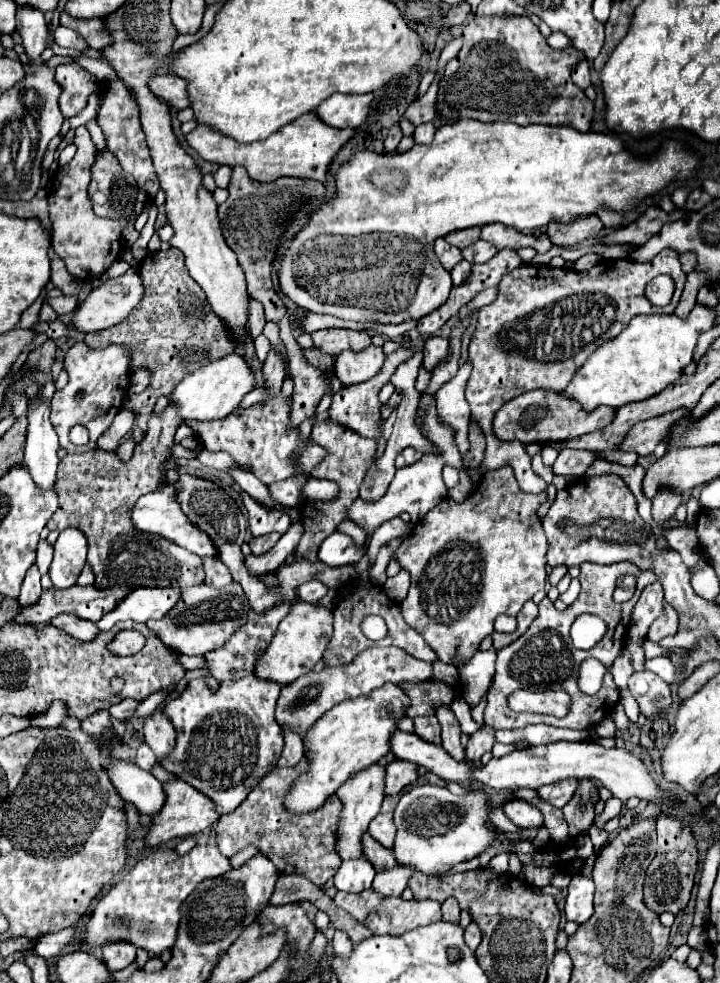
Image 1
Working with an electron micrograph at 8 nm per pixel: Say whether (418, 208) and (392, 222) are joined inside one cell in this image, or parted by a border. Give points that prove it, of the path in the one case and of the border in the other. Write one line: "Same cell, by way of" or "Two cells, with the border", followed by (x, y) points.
Same cell, by way of (421, 211)

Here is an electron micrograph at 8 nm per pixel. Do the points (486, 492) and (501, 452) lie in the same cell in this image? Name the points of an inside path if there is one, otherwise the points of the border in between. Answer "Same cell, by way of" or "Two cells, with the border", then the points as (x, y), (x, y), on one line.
Two cells, with the border (482, 474), (488, 470), (510, 467), (514, 471), (519, 487), (525, 493), (529, 495), (542, 495), (546, 493)

